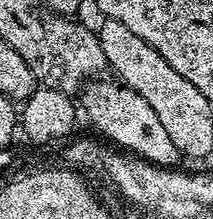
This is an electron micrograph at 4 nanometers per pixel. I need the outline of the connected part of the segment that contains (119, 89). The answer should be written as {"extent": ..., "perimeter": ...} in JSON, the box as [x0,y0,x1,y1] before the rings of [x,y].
{"extent":[81,79,181,166],"perimeter":[[[97,79],[88,80],[82,86],[84,89],[81,109],[82,112],[83,109],[87,112],[88,119],[108,138],[103,137],[108,142],[139,154],[139,156],[156,163],[158,166],[174,166],[176,164],[174,161],[180,160],[181,154],[173,143],[173,139],[169,139],[169,134],[165,131],[161,119],[157,119],[157,111],[153,111],[153,107],[149,107],[149,103],[145,103],[145,99],[141,99],[141,95],[137,95],[137,91],[133,91],[122,81],[118,79],[110,79],[111,81],[95,80]]]}

